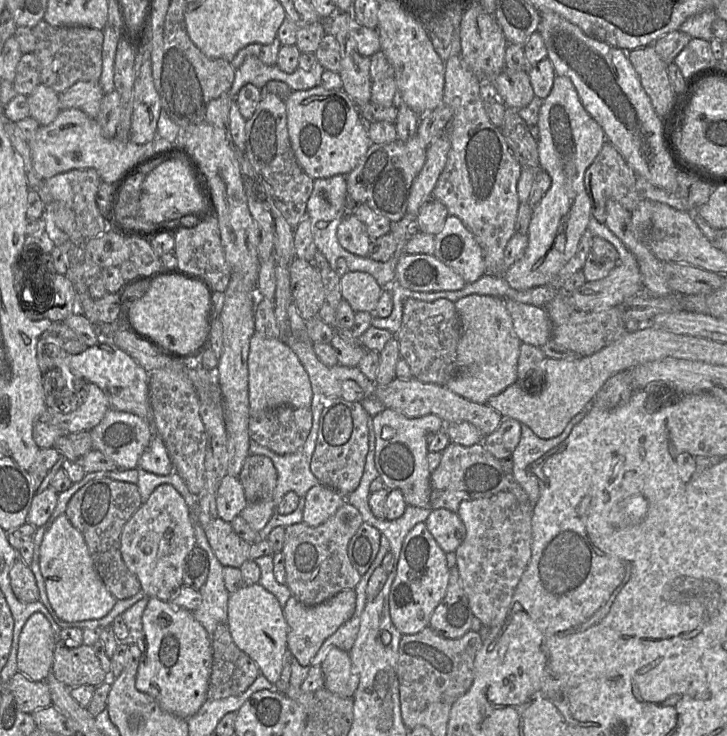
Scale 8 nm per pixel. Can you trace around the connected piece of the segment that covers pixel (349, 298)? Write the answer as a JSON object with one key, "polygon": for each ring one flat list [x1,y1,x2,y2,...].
{"polygon":[[347,272,340,277,343,300,348,302,355,312,374,314,382,288,375,278,365,272]]}

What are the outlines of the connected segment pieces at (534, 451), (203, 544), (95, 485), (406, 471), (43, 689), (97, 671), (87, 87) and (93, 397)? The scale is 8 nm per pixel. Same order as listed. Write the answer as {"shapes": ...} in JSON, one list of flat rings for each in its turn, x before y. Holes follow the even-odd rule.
{"shapes":[[[591,406,575,415,560,435,550,439,538,437,526,424,521,423,521,438,512,453,513,472,509,477,524,489,532,505,535,505,540,497,540,488,536,476,531,473,531,464,562,443,585,417,589,407]],[[199,520,194,523,194,533,196,546,207,553,209,572,205,584,199,589,202,602,192,613,205,628,212,641,217,626,227,622,230,592,226,589,223,579,224,566,214,554]],[[110,478,90,480,69,500,66,515,80,531,87,544,95,569,109,592,117,599,127,599,141,590,139,579,125,565,120,548,120,535,125,523,143,503,136,484]],[[386,408,372,417,371,424,375,433,374,462,385,487,400,490,408,506,430,507,431,472,427,462,429,453,427,437,430,433,444,430,445,422,433,414,409,418,395,410],[385,426,396,431,391,439,383,438,382,429]],[[17,671,4,686,13,694,22,712,31,714,37,709,52,704,46,681,32,681,23,673]],[[57,637,51,673,70,688,104,683,106,673,91,646,68,647]],[[79,81,59,93,59,105,61,110,76,108,83,111,88,117,95,118,105,95,99,81]],[[87,383,86,392,86,399,77,410,61,414,47,407,39,421,52,424,65,432,89,432,101,422,111,407,107,396,95,384]]]}

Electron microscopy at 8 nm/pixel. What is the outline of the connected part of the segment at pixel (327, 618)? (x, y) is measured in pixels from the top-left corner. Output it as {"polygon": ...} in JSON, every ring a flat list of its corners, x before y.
{"polygon":[[354,589,343,590,325,602,315,605,306,606,299,602,295,597,291,596,283,606,283,615,288,625,287,644,292,656,302,665,311,666,311,660,317,654,323,642,334,634,337,629,346,621,348,621,355,611,356,593]]}

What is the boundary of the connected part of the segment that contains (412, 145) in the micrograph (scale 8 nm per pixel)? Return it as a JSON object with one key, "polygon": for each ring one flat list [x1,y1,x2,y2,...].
{"polygon":[[417,135,407,141,372,144,358,165,346,175,348,197,357,205,366,205,391,222,401,220,407,207,414,180,420,173,428,145]]}

